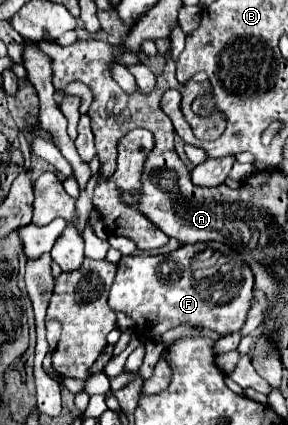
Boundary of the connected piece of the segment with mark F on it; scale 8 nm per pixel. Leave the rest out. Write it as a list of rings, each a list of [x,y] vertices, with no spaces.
[[[192,243],[168,255],[130,255],[118,263],[108,303],[136,321],[142,339],[160,337],[178,325],[206,327],[220,335],[238,331],[250,309],[254,275],[248,263],[224,243]]]

